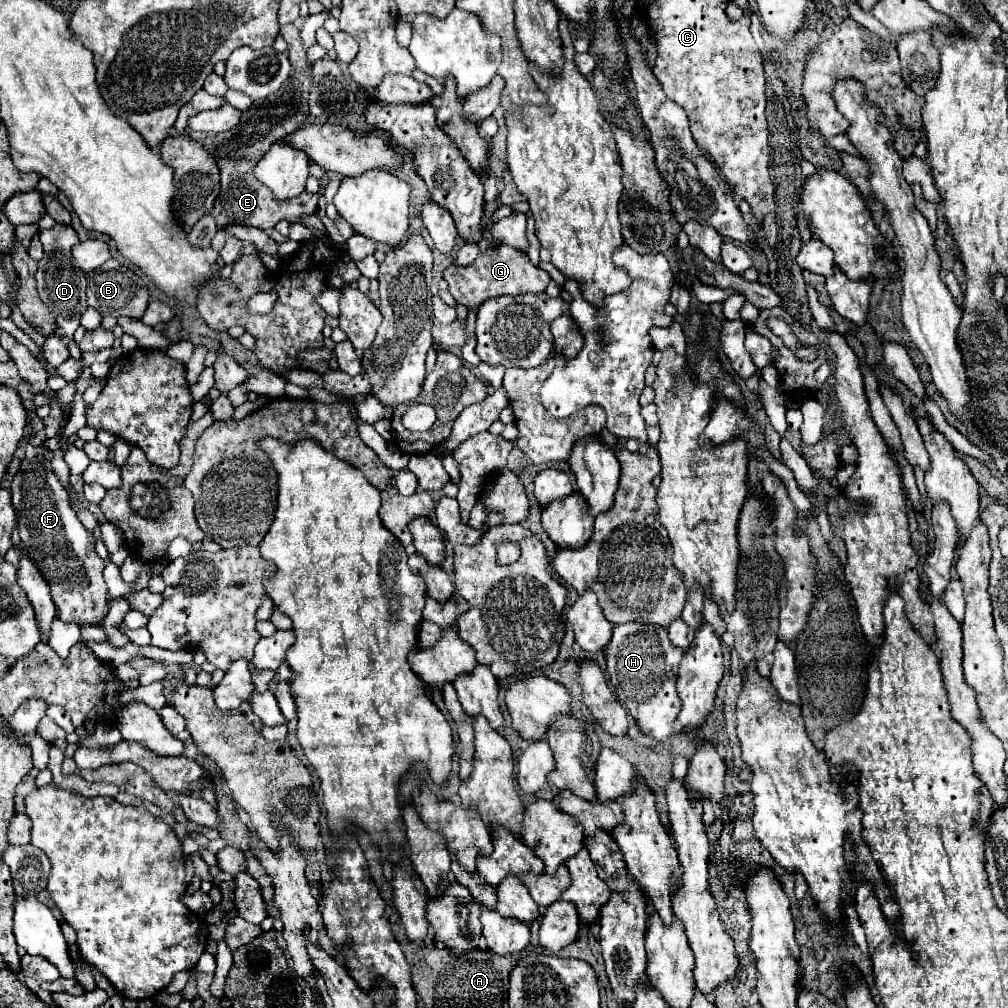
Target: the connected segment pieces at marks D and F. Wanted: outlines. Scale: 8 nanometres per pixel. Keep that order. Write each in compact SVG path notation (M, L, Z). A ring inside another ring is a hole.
M55 224L51 230L41 232L41 244L45 248L45 256L39 262L39 270L35 274L37 278L37 290L39 298L45 302L49 312L55 316L55 322L59 326L59 332L67 338L73 338L73 332L81 326L81 314L89 308L85 302L85 290L87 290L87 274L75 264L71 256L71 248L79 242L77 232L73 226Z
M27 434L21 440L21 446L25 450L25 458L21 460L19 472L13 476L11 496L25 552L41 570L51 588L53 602L59 610L59 620L75 622L79 626L101 626L109 608L107 586L103 580L105 562L95 550L95 536L77 520L69 494L53 472L53 452L47 448L47 444L43 442L41 446L33 446L31 436Z

